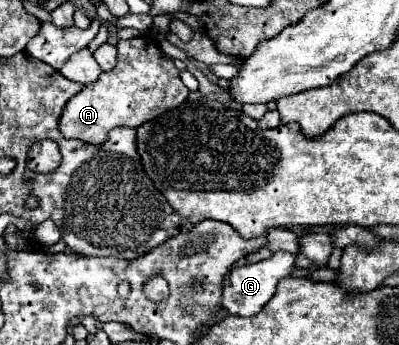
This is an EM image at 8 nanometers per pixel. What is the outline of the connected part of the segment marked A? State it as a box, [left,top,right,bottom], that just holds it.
[58,38,188,144]

